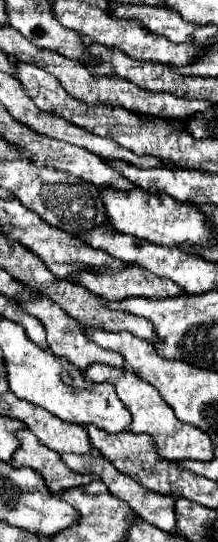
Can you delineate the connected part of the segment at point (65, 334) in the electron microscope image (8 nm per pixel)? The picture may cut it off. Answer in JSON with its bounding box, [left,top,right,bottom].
[17,296,125,370]

